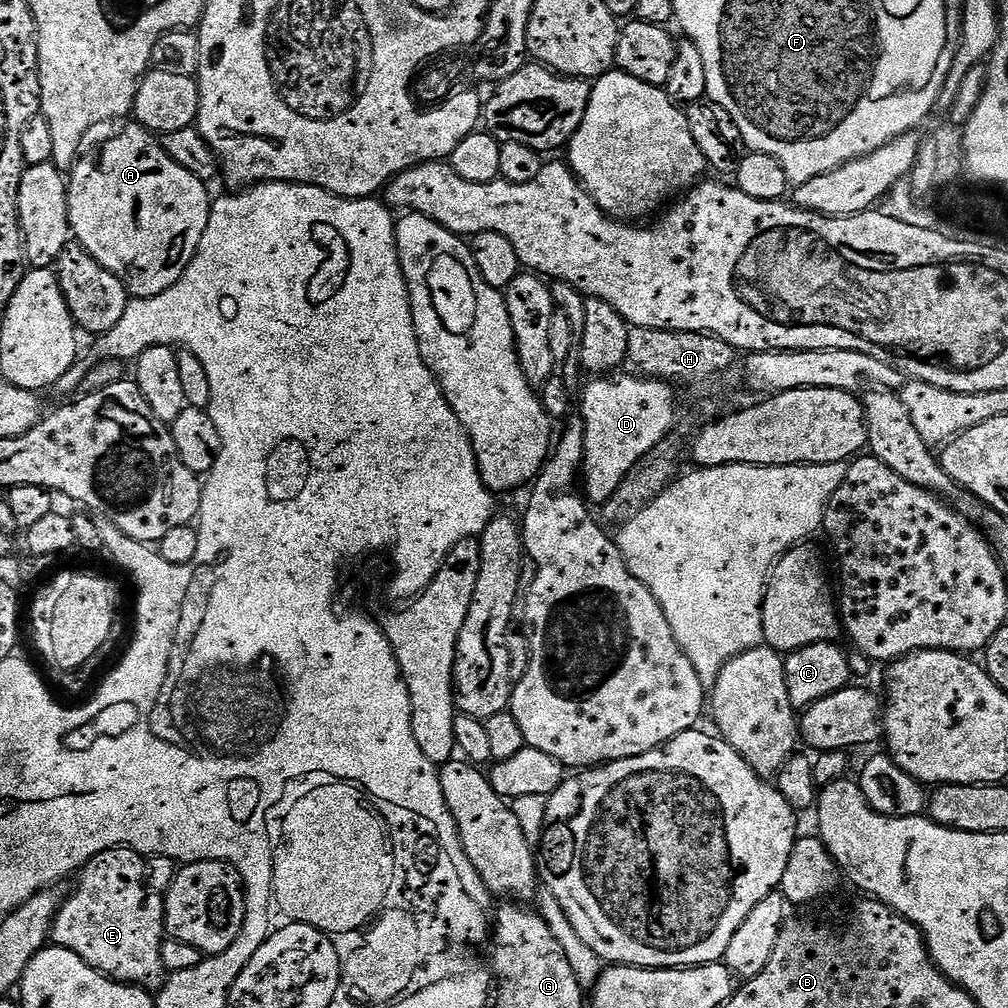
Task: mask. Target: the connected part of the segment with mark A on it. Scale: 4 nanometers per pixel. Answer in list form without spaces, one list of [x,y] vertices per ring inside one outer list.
[[[135,122],[129,124],[129,128],[124,128],[117,136],[110,137],[93,156],[81,155],[76,163],[72,165],[70,175],[67,177],[68,217],[70,218],[75,243],[82,245],[102,267],[110,270],[110,274],[118,277],[128,287],[129,297],[147,298],[170,290],[170,286],[174,286],[174,282],[178,282],[178,278],[182,278],[186,266],[190,266],[190,262],[198,250],[198,242],[202,242],[202,234],[206,234],[206,222],[208,221],[210,207],[209,185],[194,174],[190,174],[190,170],[178,166],[178,162],[174,162],[174,158],[170,158],[170,154],[166,154],[163,143],[148,129],[141,128]]]

